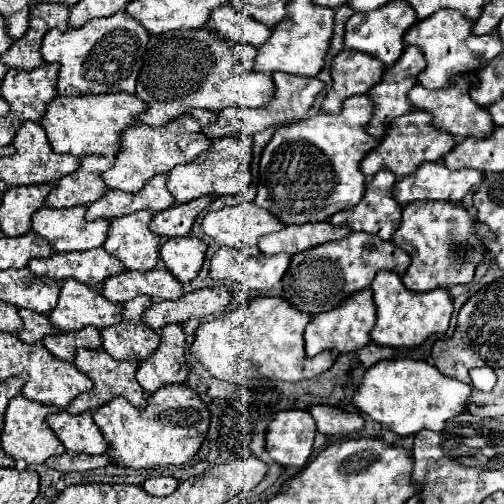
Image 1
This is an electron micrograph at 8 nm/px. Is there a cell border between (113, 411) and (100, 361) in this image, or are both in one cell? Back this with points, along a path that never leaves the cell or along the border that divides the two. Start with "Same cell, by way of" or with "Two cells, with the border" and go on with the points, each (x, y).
Two cells, with the border (93, 411), (100, 408), (100, 406), (104, 406), (104, 404), (108, 404), (108, 402), (117, 397), (124, 397), (132, 406), (141, 409)

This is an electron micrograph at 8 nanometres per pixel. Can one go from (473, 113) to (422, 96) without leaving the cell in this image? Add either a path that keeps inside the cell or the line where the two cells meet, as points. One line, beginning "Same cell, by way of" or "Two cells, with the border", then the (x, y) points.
Same cell, by way of (462, 104), (436, 102)

